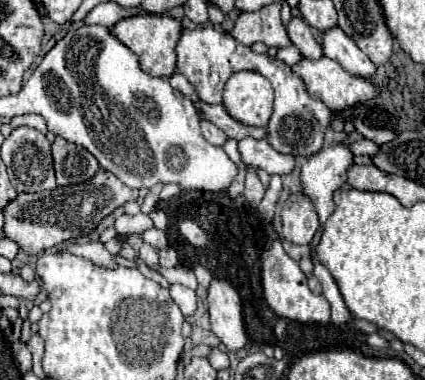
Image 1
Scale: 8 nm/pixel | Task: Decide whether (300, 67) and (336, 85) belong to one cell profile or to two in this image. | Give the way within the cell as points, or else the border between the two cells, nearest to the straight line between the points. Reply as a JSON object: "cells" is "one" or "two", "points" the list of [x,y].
{"cells":"one","points":[[326,75]]}

